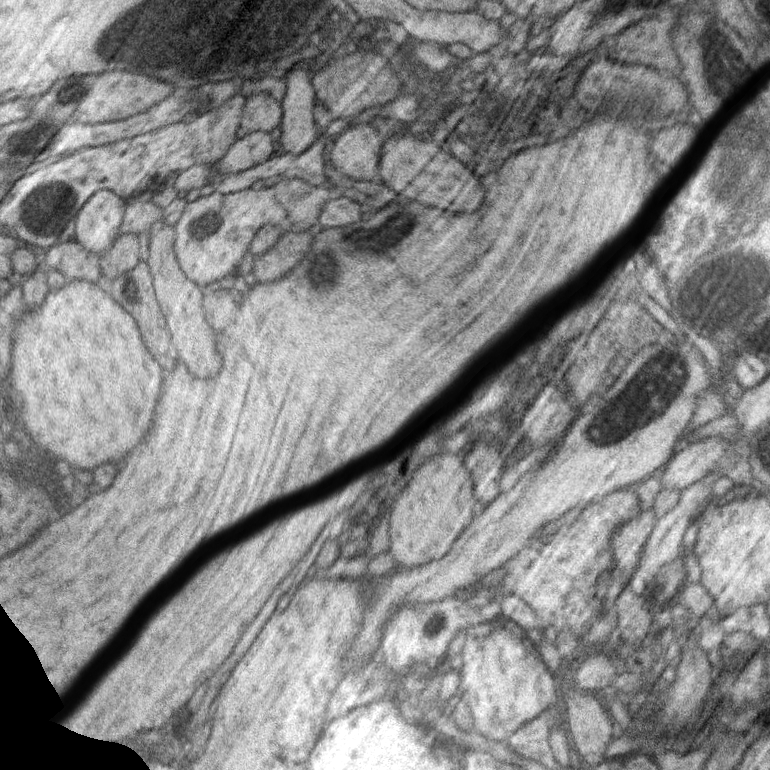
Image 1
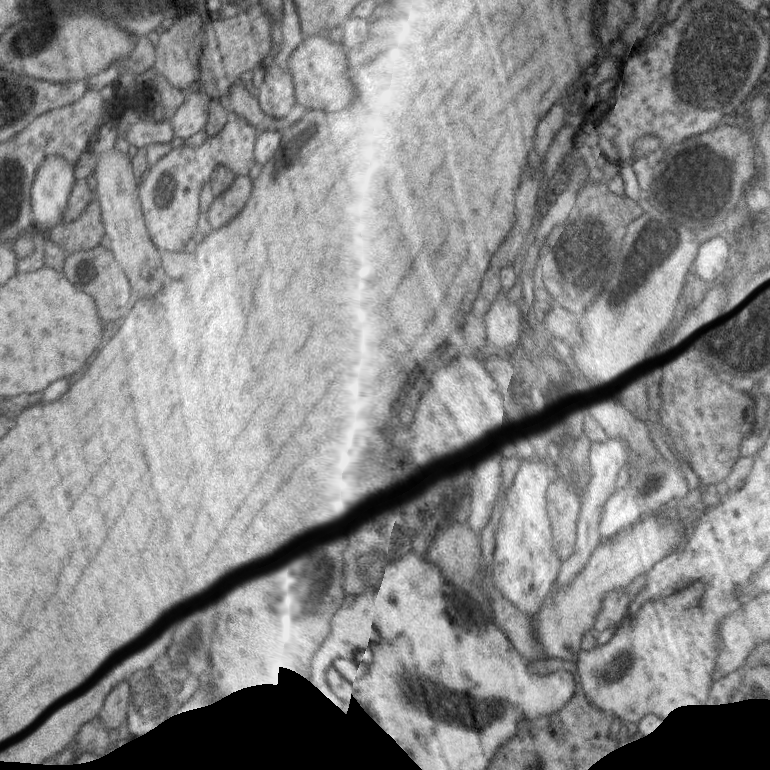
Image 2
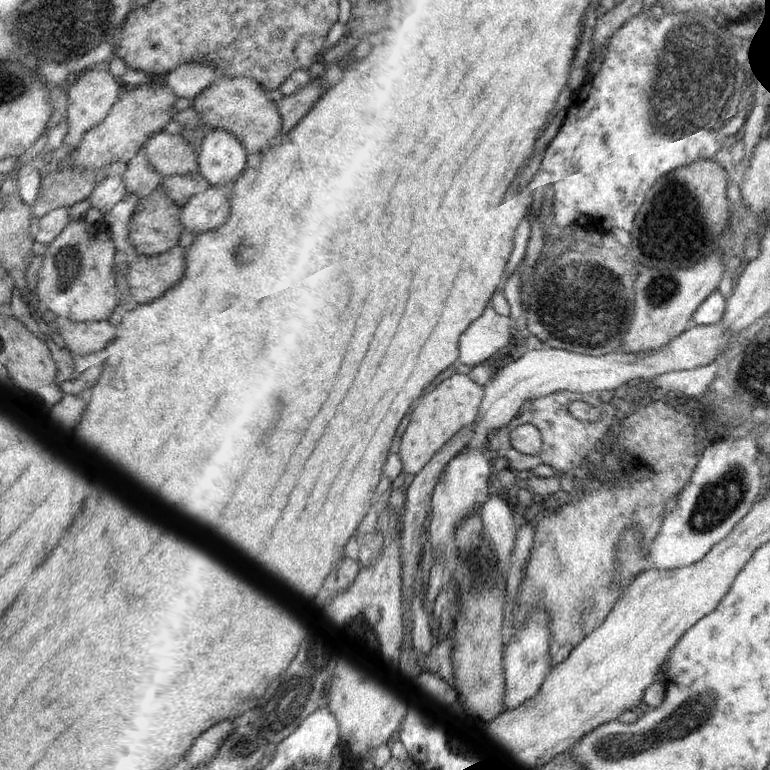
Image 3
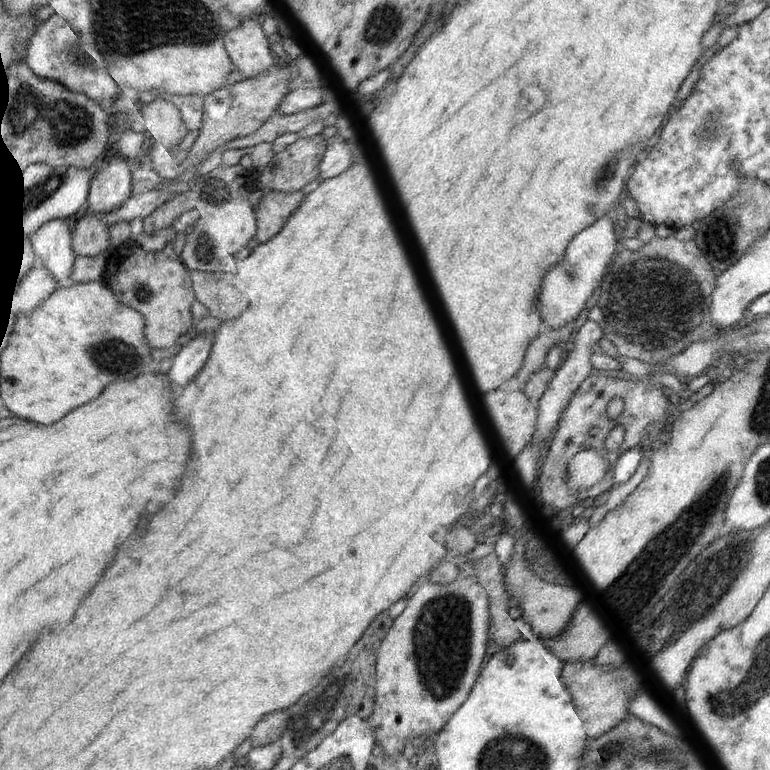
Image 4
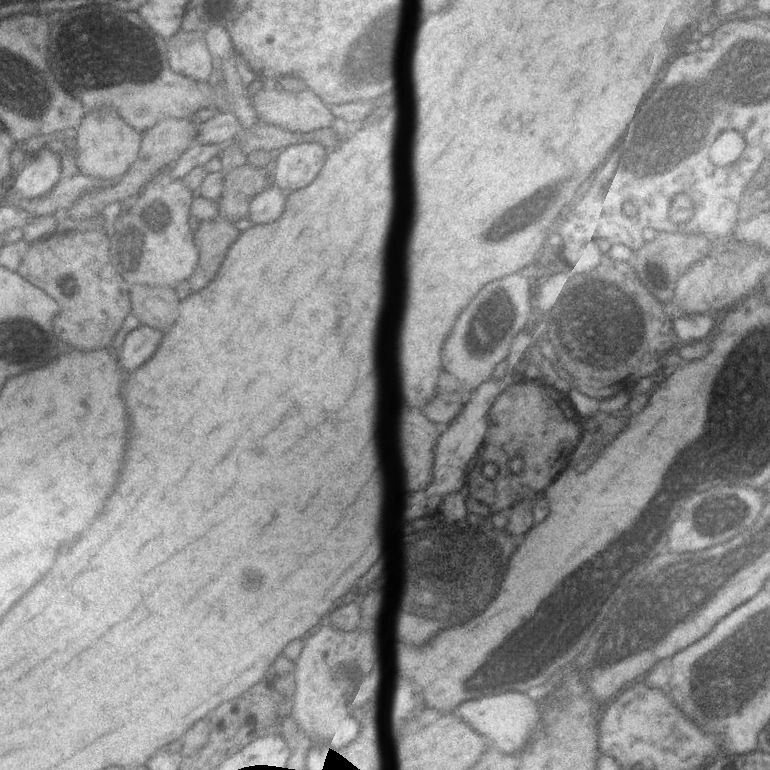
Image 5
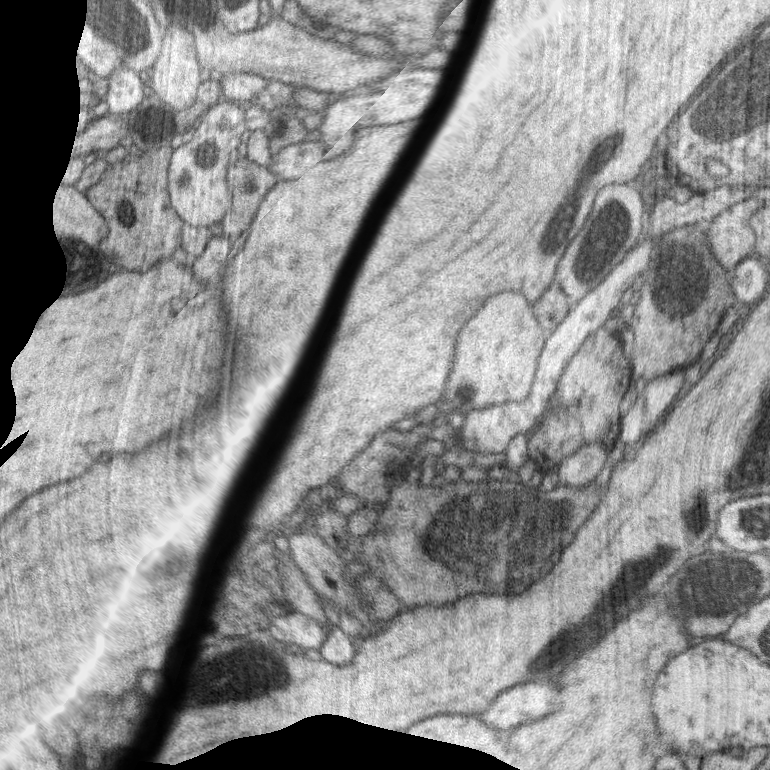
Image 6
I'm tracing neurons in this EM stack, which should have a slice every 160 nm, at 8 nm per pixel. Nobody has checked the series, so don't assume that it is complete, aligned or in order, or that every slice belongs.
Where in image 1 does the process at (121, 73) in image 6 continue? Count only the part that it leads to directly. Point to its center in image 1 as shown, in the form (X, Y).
(98, 225)

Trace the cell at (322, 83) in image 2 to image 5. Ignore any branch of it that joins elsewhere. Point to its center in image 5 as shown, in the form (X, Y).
(299, 112)

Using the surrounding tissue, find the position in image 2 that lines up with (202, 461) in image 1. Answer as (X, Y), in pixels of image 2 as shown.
(134, 402)

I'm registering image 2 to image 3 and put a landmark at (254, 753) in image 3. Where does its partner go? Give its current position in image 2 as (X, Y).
(161, 702)

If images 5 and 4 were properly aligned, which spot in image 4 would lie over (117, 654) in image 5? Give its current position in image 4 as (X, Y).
(206, 641)

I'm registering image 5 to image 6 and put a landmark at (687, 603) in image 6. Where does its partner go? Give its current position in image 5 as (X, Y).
(642, 623)

